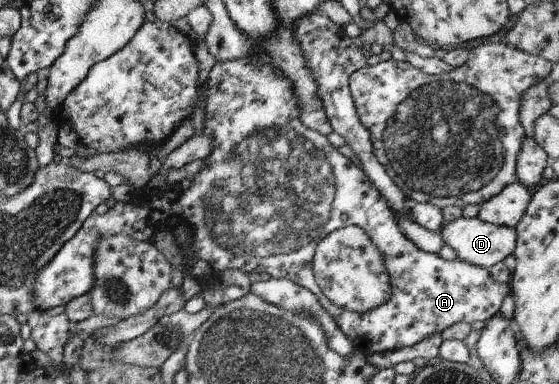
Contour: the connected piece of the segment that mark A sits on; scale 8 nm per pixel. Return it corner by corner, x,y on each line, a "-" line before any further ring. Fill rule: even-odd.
268,53
266,54
252,54
251,56
244,56
238,59
233,59
233,60
220,60
214,63
214,65
211,67
209,73
208,73
208,78
205,81
204,84
204,99
203,99
203,116
204,116
204,121
202,122
202,127
201,130
199,131
199,134
206,135
206,137
210,140
210,151
208,152
208,155
204,157
202,160
204,163
204,167
197,171
193,176
191,180
191,185
187,189
183,189
181,191
181,195
177,197
177,199
172,202
169,201
166,197
164,197
161,193
160,194
154,194
153,192
145,192
144,190
132,190
130,198
128,201
125,203
120,202
118,200
115,200
114,205
112,207
108,208
107,211
102,214
98,215
95,212
92,212
87,218
84,218
84,221
80,224
80,227
78,228
78,231
70,238
60,249
56,252
56,255
40,270
40,273
35,277
36,281
33,287
33,295
35,299
35,304
37,305
37,309
40,309
40,311
46,311
47,309
50,309
51,307
56,307
56,305
64,305
67,304
70,300
73,300
74,298
80,297
82,294
89,293
91,290
91,287
93,286
93,255
94,252
96,251
98,242
106,236
115,236
118,234
122,234
128,237
131,237
133,240
138,240
139,242
148,242
152,243
151,239
154,233
154,227
160,223
160,221
172,221
172,223
178,223
178,217
180,218
181,222
183,221
183,225
186,226
188,230
188,235
191,238
191,244
189,245
189,249
192,252
192,257
187,258
186,253
182,250
181,246
178,244
178,242
175,239
176,245
180,247
180,251
182,251
182,257
183,259
181,260
182,264
182,273
184,271
184,268
188,265
189,270
187,273
191,275
192,278
196,279
208,279
210,275
216,275
218,277
218,274
223,272
224,270
230,270
234,269
238,266
238,269
240,269
242,272
244,272
246,275
254,272
254,273
266,273
266,277
271,277
271,278
286,278
287,280
292,281
292,283
295,283
296,285
302,286
304,289
307,289
310,291
310,293
313,293
317,298
318,301
320,302
320,305
330,314
330,317
335,321
335,324
338,326
338,329
352,341
352,346
354,351
362,352
365,356
369,356
370,354
377,354
377,353
384,353
384,352
391,352
394,350
399,350
400,348
405,348
405,347
410,347
411,345
417,344
419,341
422,341
424,338
427,338
428,336
431,336
432,334
435,333
440,333
444,328
447,328
449,325
454,324
455,322
466,322
467,324
474,323
474,321
484,321
487,320
490,316
493,316
496,312
499,311
500,306
501,306
501,301
502,298
506,297
508,295
508,285
506,284
499,284
496,283
495,281
492,281
490,279
489,273
486,268
481,268
475,265
470,265
469,263
460,261
458,259
453,259
452,261
444,261
443,259
440,259
438,257
438,254
431,254
431,253
426,253
425,251
422,251
421,249
418,249
397,227
397,221
395,220
395,215
392,213
391,209
388,207
388,204
386,203
386,200
380,195
380,192
372,185
369,183
368,178
365,176
365,172
363,172
360,168
357,168
354,163
352,163
350,160
348,160
346,157
342,156
337,152
337,149
333,148
326,140
326,136
320,135
318,132
315,132
314,130
311,130
310,128
304,127
302,125
301,121
299,120
299,115
302,113
302,110
299,108
299,105
297,104
297,97
296,94
293,92
293,85
290,80
287,80
287,77
281,72
281,69
275,68
271,64
271,59
268,57
-
346,226
358,226
360,229
363,229
366,232
366,235
370,238
370,241
378,248
378,251
381,253
381,256
384,256
384,265
386,268
386,271
388,272
389,275
389,282
391,285
391,294
387,298
387,300
382,304
379,305
378,307
375,307
374,309
371,309
370,311
364,312
363,314
359,313
354,313
354,312
349,312
348,310
345,309
340,309
338,306
335,306
334,304
331,303
331,301
328,301
326,297
324,297
320,291
320,288
316,285
316,282
314,281
314,278
312,276
312,260
313,260
313,255
315,252
315,247
318,245
318,242
323,238
326,237
330,232
333,232
334,230
337,230
338,228
343,228

